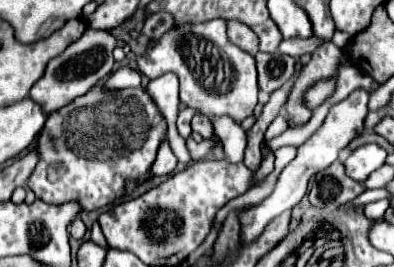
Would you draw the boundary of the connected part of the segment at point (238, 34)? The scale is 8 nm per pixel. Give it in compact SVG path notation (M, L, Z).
M227 21L227 35L229 35L229 41L233 45L237 45L239 49L245 49L247 53L257 53L257 45L259 45L259 39L255 37L255 33L243 25L243 23L237 23L237 21Z

